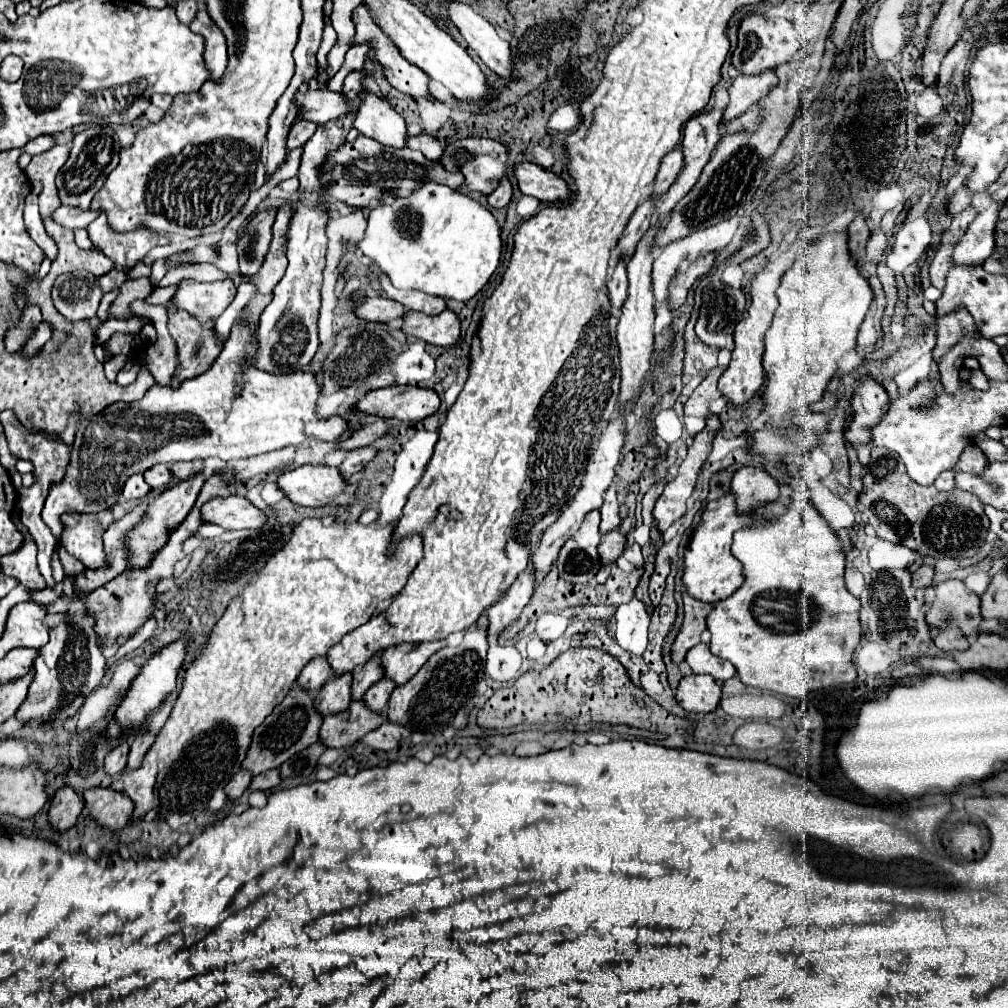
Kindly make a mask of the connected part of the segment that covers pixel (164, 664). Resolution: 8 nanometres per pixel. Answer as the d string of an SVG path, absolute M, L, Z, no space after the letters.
M183 636L183 640L177 640L173 642L171 646L163 648L161 652L157 652L143 668L141 668L141 674L133 680L131 684L131 690L127 694L127 698L121 702L121 706L117 708L115 712L115 720L109 724L107 728L107 736L111 740L117 740L121 730L125 728L141 728L145 724L145 718L151 710L159 708L159 704L163 702L163 698L175 690L175 680L177 680L177 672L181 670L181 664L183 664L183 658L185 658L185 646L187 646L189 638Z

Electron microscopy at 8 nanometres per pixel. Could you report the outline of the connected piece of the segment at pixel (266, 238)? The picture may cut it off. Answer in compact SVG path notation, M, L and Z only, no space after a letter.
M273 210L261 212L249 222L243 238L237 244L239 268L241 268L243 276L255 274L261 268L261 264L265 260L265 254L267 254L267 246L271 242L273 222L275 222L275 212Z

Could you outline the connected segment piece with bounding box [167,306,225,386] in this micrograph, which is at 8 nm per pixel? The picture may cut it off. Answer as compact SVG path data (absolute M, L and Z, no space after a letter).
M169 306L167 314L169 314L167 328L169 328L171 338L177 344L177 360L179 360L177 370L175 370L169 386L179 386L179 382L183 382L187 378L195 378L195 376L207 372L213 366L213 362L217 360L217 356L221 354L225 340L217 338L217 334L215 334L215 322L211 322L211 326L199 326L195 322L195 318L191 318L191 314L187 314L185 310L175 310L173 306Z

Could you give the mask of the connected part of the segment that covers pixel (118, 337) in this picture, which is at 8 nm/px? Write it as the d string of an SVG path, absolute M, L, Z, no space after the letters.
M113 334L107 340L107 348L113 352L113 356L117 354L129 354L131 352L131 344L133 344L133 336L131 334Z

